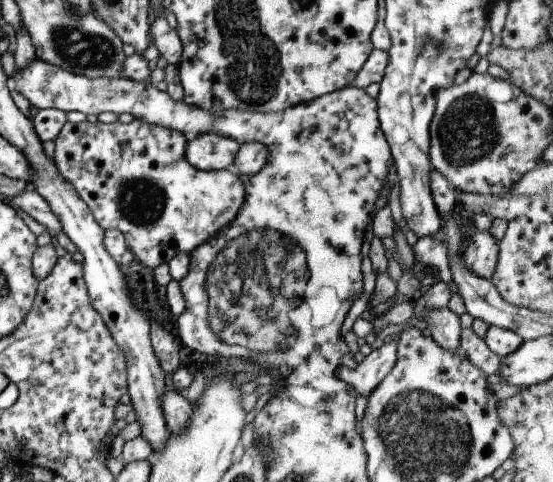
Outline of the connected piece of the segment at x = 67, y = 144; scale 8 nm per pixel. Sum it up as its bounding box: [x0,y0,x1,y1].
[53,119,244,267]

